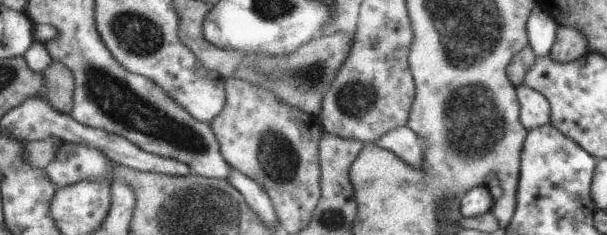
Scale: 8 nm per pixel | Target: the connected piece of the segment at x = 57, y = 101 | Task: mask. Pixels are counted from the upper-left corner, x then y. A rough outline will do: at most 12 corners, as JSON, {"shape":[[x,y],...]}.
{"shape":[[53,61],[47,100],[60,112],[75,109],[74,70]]}

